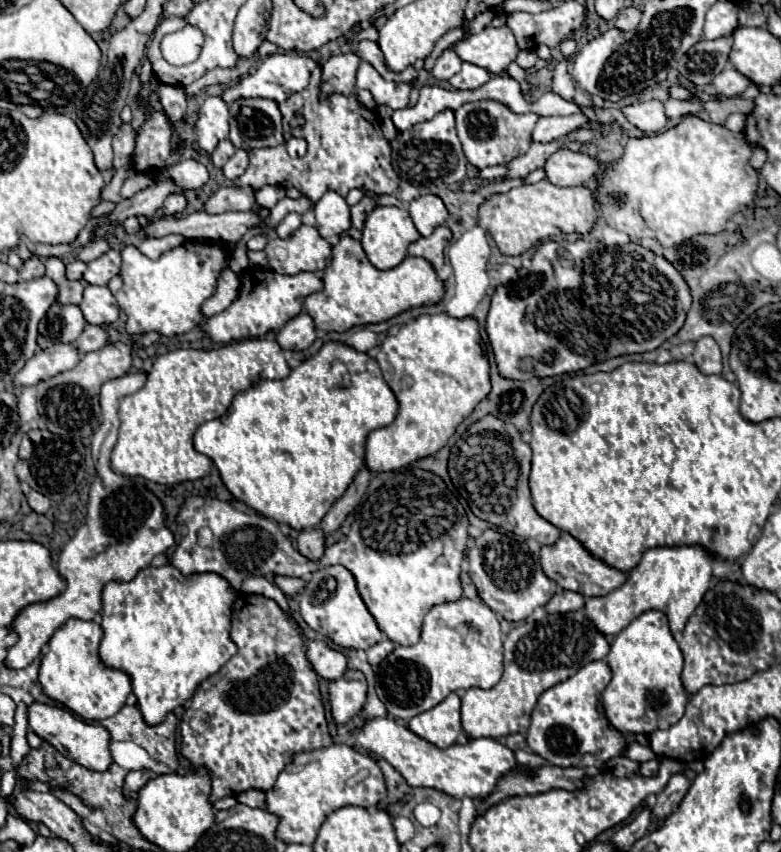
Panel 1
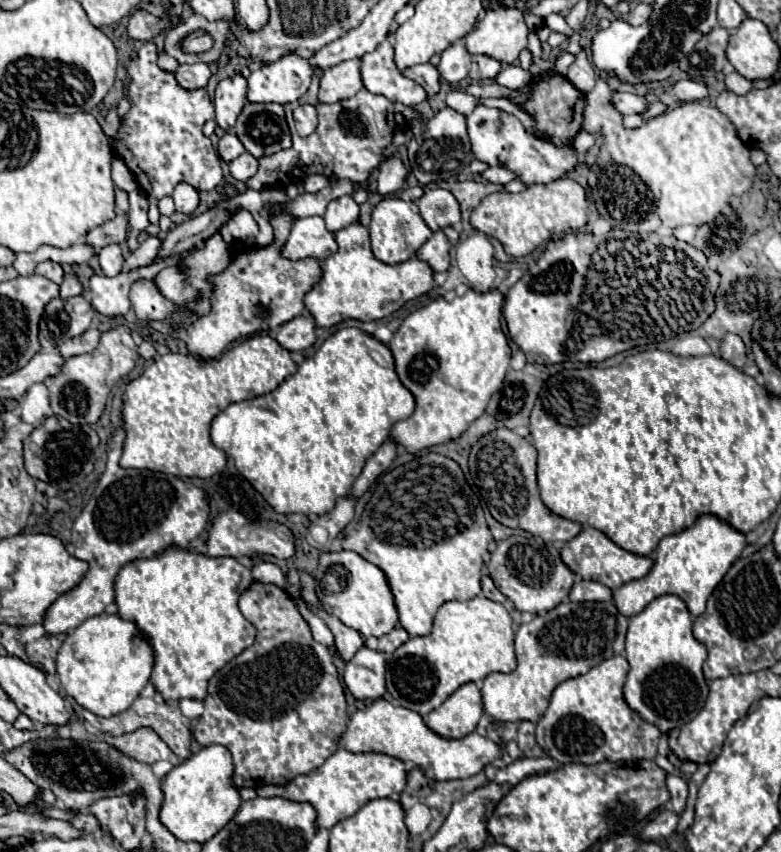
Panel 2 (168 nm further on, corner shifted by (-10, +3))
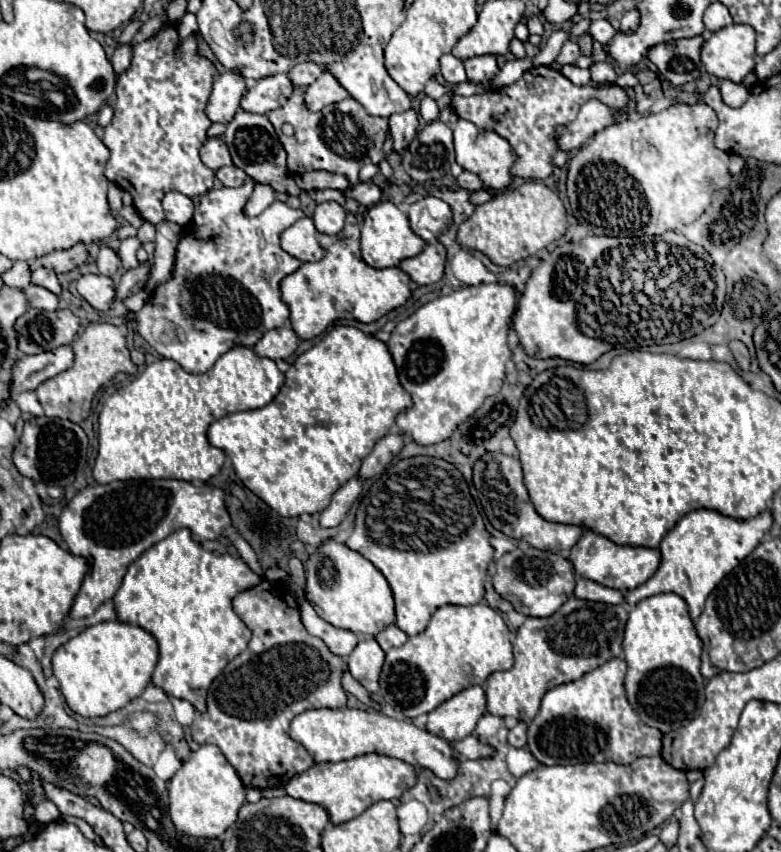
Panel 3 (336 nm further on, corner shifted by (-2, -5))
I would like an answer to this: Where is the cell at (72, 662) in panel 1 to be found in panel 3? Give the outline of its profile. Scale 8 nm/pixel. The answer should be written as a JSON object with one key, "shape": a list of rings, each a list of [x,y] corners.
{"shape":[[[107,621],[87,627],[81,635],[69,639],[53,655],[53,675],[59,681],[59,691],[63,693],[67,705],[83,717],[101,717],[125,707],[131,699],[139,697],[143,689],[151,683],[151,673],[157,665],[159,649],[155,637],[139,625],[129,625],[121,621]]]}

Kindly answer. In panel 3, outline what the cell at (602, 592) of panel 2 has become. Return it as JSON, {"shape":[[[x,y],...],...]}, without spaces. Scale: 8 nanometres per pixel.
{"shape":[[[583,577],[577,579],[575,595],[579,599],[587,599],[587,601],[601,601],[601,603],[613,603],[613,605],[625,603],[625,595],[621,591],[599,585],[599,583],[595,583],[591,579],[583,579]]]}

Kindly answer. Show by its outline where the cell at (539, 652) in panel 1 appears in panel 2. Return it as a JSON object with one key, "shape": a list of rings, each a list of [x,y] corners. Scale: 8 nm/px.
{"shape":[[[565,601],[531,623],[523,623],[515,633],[517,669],[513,673],[493,673],[483,679],[483,711],[495,723],[537,723],[549,707],[553,689],[573,677],[587,673],[601,661],[625,651],[627,617],[609,603],[571,603]]]}

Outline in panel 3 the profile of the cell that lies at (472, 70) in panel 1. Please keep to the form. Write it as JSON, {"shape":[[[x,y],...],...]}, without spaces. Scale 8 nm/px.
{"shape":[[[479,55],[479,57],[465,59],[465,71],[467,71],[469,81],[487,83],[489,79],[493,79],[499,73],[497,57],[495,55]]]}

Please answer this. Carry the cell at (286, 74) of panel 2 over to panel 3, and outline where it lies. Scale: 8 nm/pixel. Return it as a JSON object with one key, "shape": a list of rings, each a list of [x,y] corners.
{"shape":[[[271,75],[271,77],[259,79],[257,85],[249,89],[249,93],[241,99],[241,107],[249,113],[263,115],[283,107],[291,91],[293,91],[293,83],[289,83],[287,75]]]}

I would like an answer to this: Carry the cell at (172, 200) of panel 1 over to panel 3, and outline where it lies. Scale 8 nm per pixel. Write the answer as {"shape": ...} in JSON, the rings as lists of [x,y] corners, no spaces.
{"shape":[[[171,191],[163,197],[163,211],[165,211],[165,219],[171,223],[177,223],[181,227],[185,227],[189,223],[189,219],[193,217],[193,201],[177,191]]]}

